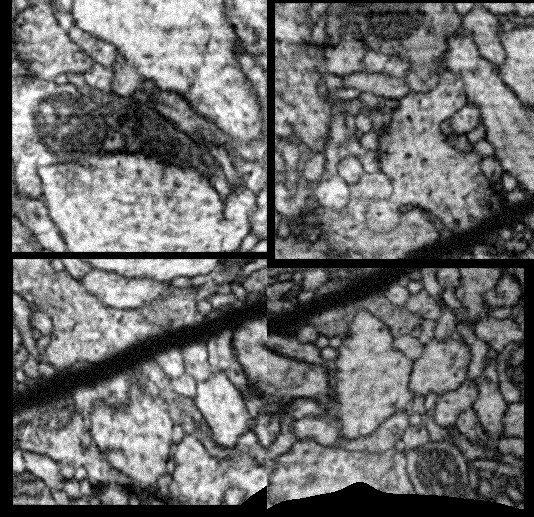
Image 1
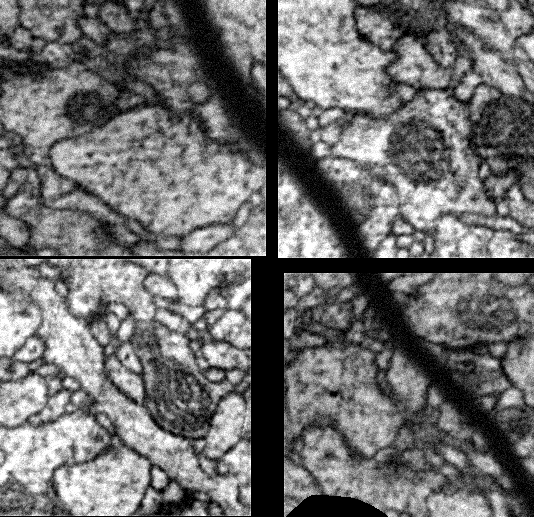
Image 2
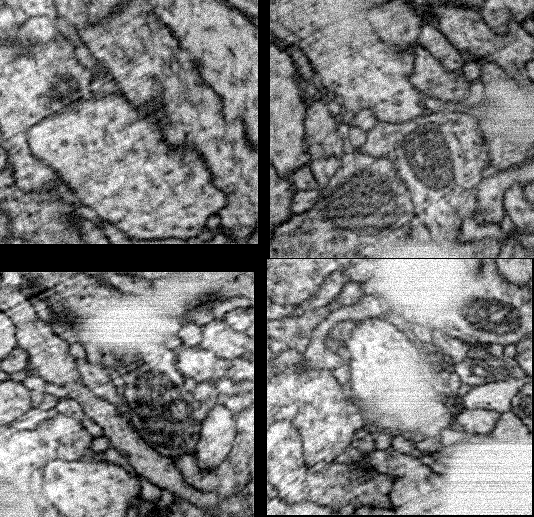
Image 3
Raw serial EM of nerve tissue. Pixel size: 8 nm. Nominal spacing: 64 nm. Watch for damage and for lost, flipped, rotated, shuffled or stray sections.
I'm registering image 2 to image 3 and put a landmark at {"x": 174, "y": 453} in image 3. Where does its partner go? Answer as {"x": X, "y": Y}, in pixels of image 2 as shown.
{"x": 184, "y": 436}

